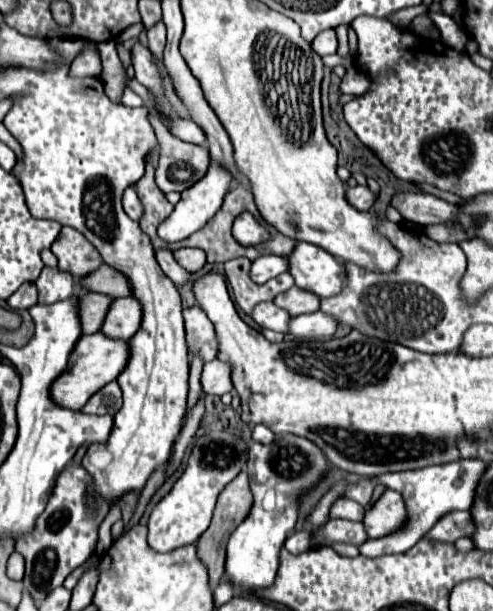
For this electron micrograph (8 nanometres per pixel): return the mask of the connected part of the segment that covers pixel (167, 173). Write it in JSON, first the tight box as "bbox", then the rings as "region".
{"bbox":[148,114,209,193],"region":[[[148,114],[157,141],[159,141],[159,163],[155,169],[155,183],[163,193],[185,191],[199,181],[209,167],[207,147],[185,143],[169,133],[169,129],[153,114]]]}

